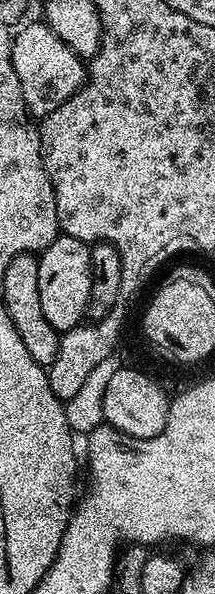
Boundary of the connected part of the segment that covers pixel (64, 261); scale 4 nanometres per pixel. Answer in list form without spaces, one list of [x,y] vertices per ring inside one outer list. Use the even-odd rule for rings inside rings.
[[[59,235],[39,254],[39,303],[43,303],[43,315],[47,323],[51,323],[58,334],[66,333],[86,320],[91,295],[89,250],[90,246],[86,242]]]

